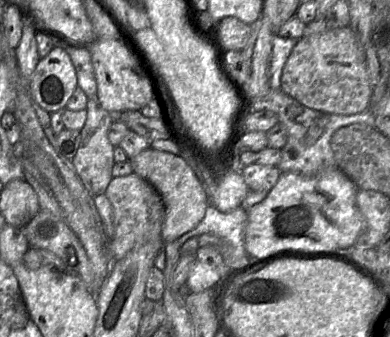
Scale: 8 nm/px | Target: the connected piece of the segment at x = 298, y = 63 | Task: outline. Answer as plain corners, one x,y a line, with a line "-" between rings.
350,26
302,35
284,65
281,89
304,106
325,113
353,115
369,108
366,55

